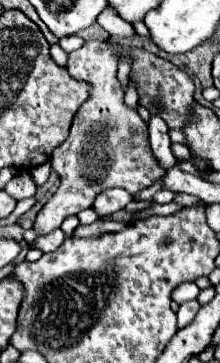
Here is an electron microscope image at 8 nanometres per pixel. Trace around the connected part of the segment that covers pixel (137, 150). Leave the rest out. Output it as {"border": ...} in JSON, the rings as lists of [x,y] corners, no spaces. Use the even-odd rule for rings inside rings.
{"border":[[[86,41],[78,51],[68,55],[68,73],[92,85],[92,97],[82,105],[74,117],[68,139],[52,151],[52,169],[60,175],[60,187],[50,201],[40,209],[34,229],[47,235],[59,228],[63,220],[92,207],[94,193],[110,187],[124,187],[136,193],[164,175],[164,169],[150,155],[146,123],[134,109],[124,105],[124,93],[116,79],[118,59],[108,43]],[[94,177],[94,179],[90,179]]]}

